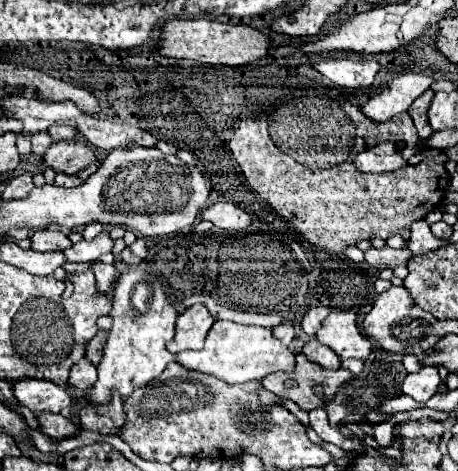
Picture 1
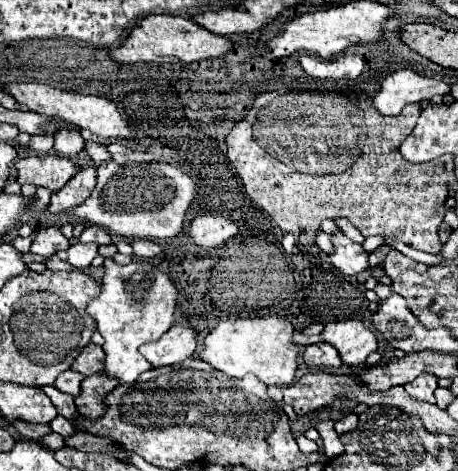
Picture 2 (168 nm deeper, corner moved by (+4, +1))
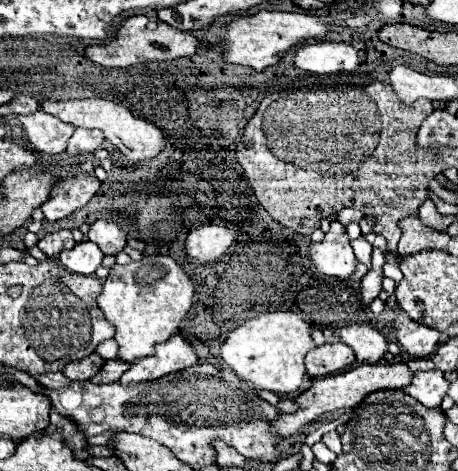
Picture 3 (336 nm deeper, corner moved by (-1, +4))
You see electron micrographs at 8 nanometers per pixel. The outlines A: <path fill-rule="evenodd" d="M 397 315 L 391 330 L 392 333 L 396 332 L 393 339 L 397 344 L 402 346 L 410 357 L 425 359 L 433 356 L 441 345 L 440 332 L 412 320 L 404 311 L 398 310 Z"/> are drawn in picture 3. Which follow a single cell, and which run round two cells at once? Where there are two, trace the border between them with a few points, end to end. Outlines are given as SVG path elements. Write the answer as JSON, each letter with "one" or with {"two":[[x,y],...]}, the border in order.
{"A":"one"}

